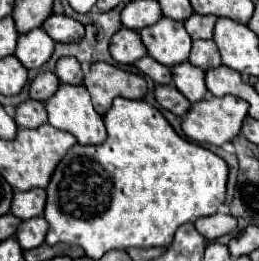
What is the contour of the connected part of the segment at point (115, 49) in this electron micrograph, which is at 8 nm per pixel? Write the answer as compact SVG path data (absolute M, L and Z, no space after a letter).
M121 28L117 34L113 34L109 50L115 62L119 64L133 64L147 54L139 38L139 32L133 32L129 28Z

